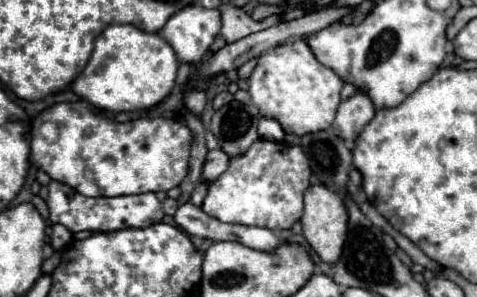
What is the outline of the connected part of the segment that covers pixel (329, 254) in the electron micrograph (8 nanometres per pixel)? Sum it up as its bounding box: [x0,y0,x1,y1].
[301,184,347,264]

